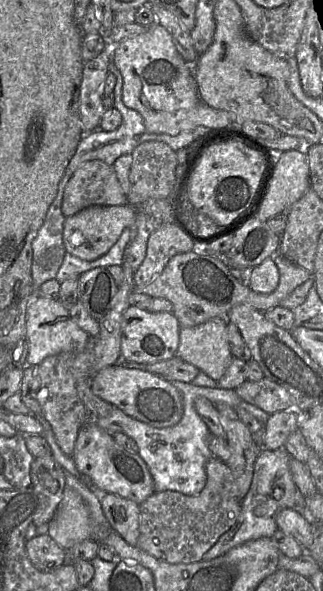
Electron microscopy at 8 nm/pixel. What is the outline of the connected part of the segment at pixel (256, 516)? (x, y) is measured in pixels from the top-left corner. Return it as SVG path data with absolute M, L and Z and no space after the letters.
M259 447L255 460L254 472L249 491L242 500L242 508L236 523L203 555L202 560L208 561L224 555L230 549L259 538L272 537L279 529L276 514L284 508L297 509L306 513L307 498L297 488L290 468L291 456L285 450L269 450Z

